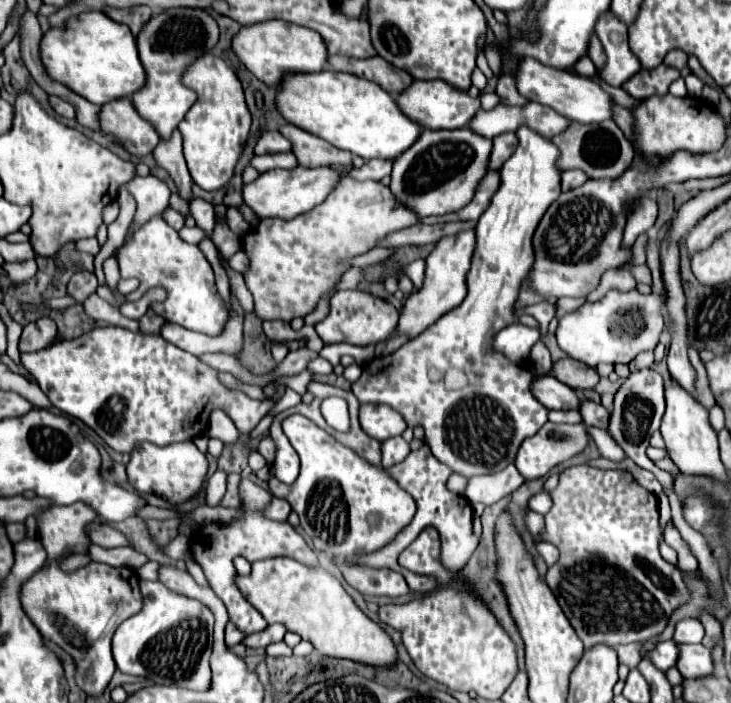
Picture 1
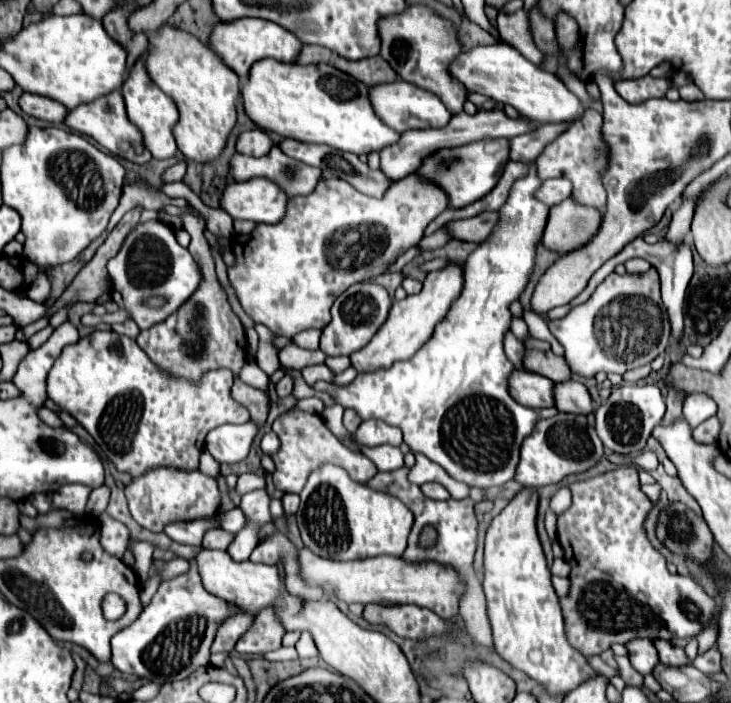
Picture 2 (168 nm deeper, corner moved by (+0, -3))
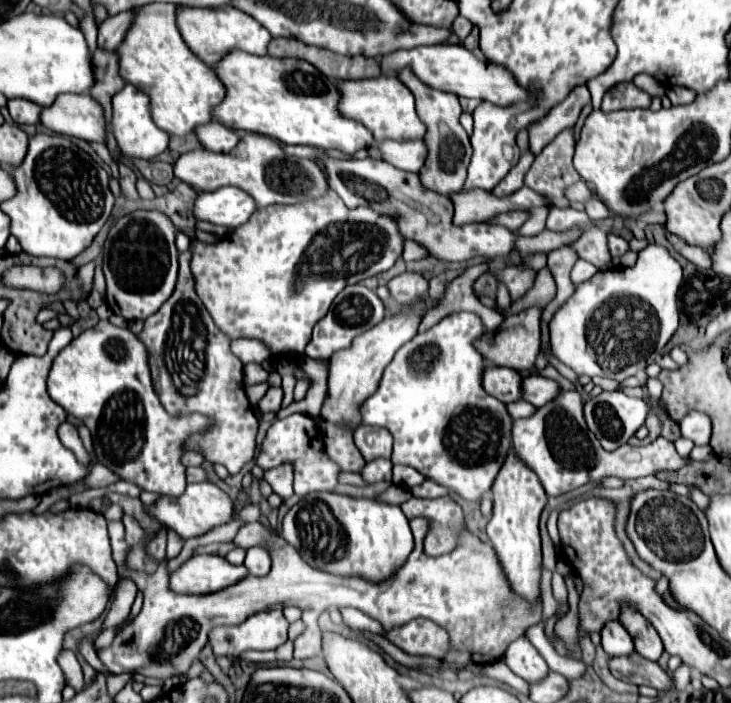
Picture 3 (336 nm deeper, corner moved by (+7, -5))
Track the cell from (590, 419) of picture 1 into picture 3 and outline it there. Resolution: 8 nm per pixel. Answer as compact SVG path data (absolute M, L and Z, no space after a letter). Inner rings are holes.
M530 375L524 377L524 401L544 407L546 403L554 401L560 395L560 383L554 379L548 379L544 375Z

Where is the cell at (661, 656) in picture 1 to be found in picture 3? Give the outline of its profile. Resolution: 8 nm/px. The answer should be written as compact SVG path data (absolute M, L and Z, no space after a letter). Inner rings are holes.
M620 623L606 625L600 635L602 647L610 657L628 657L634 653L634 641Z

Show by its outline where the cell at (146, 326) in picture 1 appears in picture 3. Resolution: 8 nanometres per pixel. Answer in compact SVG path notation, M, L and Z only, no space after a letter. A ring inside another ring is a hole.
M192 249L180 253L180 275L176 291L152 317L144 321L144 329L138 339L148 351L154 391L160 397L164 409L172 415L196 411L216 419L212 431L192 437L188 451L202 449L208 461L220 463L230 471L230 475L236 475L246 463L254 459L258 421L244 393L244 365L230 351L232 339L216 329L216 323L200 301L194 289L190 261Z

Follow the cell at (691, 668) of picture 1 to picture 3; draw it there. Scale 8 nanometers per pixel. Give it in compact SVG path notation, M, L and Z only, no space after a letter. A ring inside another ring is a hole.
M626 613L624 617L620 617L620 623L632 635L636 653L646 657L648 661L660 659L660 655L664 651L662 641L660 641L658 633L652 629L652 625L648 625L648 621L644 621L644 617L640 617L638 613Z

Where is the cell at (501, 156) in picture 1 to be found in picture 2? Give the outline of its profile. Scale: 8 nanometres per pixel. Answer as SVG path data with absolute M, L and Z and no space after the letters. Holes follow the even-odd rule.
M539 123L535 131L511 139L511 159L533 163L537 155L543 151L543 147L551 143L551 139L567 131L567 127L569 127L567 123Z

